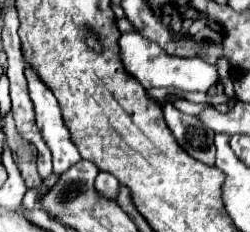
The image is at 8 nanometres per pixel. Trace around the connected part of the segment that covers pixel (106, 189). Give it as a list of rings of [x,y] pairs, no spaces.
[[[99,172],[97,179],[95,179],[95,189],[99,195],[111,199],[111,201],[117,201],[117,193],[119,193],[119,181],[109,175],[107,172]]]

